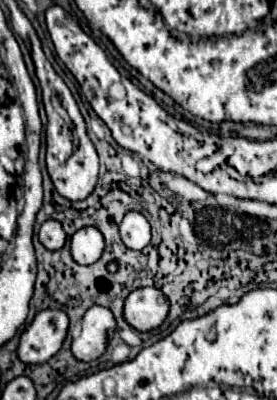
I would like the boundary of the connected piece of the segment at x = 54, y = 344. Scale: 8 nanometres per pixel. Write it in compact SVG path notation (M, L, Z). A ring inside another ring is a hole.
M41 310L19 336L17 356L23 364L43 364L55 356L67 336L69 318L63 310Z

